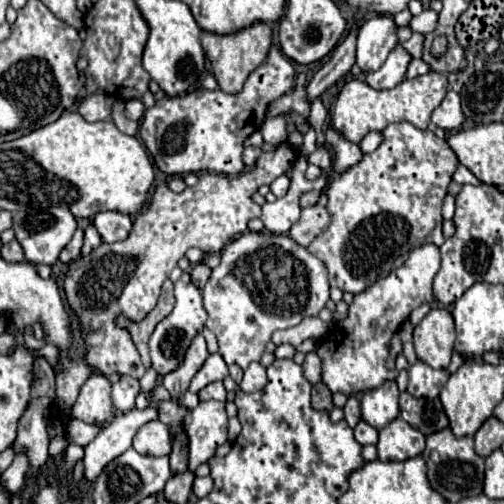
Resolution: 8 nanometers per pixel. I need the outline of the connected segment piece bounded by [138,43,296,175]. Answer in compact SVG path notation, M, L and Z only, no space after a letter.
M272 43L266 61L250 73L240 93L228 95L222 89L194 89L176 97L166 95L154 107L146 109L138 135L152 153L158 169L168 175L196 171L238 175L244 171L244 139L262 127L268 105L294 89L294 75L290 59Z

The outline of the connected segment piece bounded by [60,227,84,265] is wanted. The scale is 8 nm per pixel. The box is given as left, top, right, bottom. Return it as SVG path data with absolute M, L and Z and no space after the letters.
M78 227L78 231L74 233L74 237L72 237L72 241L62 249L62 253L60 253L60 261L62 263L72 263L74 259L78 259L80 257L80 247L82 247L82 239L84 239L84 229L82 227Z

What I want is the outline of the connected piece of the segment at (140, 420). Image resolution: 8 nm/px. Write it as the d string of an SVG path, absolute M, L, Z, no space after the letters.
M156 407L118 413L106 427L100 429L96 439L84 447L84 477L88 481L94 481L112 459L132 447L136 431L152 419L158 419Z

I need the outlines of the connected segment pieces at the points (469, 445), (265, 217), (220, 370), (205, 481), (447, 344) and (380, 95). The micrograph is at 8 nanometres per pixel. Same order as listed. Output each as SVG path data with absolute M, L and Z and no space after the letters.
M442 429L426 437L424 459L428 463L428 479L446 501L460 501L470 495L480 495L484 487L484 459L476 455L472 437L456 437L450 429Z
M298 157L294 167L300 167L300 173L292 169L292 185L288 193L282 199L276 199L274 203L262 205L262 223L270 233L288 233L290 227L300 219L300 205L298 199L304 191L314 189L316 185L304 177L304 171L308 167L304 157Z
M212 353L208 355L208 359L204 361L202 369L194 375L192 383L190 383L190 391L198 393L202 387L206 387L212 381L222 381L224 377L228 377L228 365L222 359L220 353Z
M196 477L194 479L194 495L196 497L206 497L214 487L214 481L210 477Z
M432 309L414 329L416 355L434 369L448 367L454 339L454 319L446 309Z
M426 73L414 79L404 79L398 87L390 91L376 91L366 81L352 79L338 93L336 105L332 107L332 125L352 143L360 143L362 137L370 131L382 131L386 125L396 121L408 121L418 129L426 129L430 125L432 111L440 105L448 91L448 81L444 73Z

